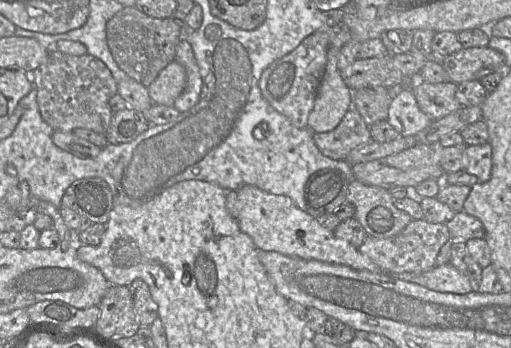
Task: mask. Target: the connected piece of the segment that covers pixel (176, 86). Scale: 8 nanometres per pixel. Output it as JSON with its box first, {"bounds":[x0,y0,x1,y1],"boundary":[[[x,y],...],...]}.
{"bounds":[148,62,186,106],"boundary":[[[178,62],[169,63],[148,87],[149,97],[155,104],[174,106],[186,84],[185,68]]]}

